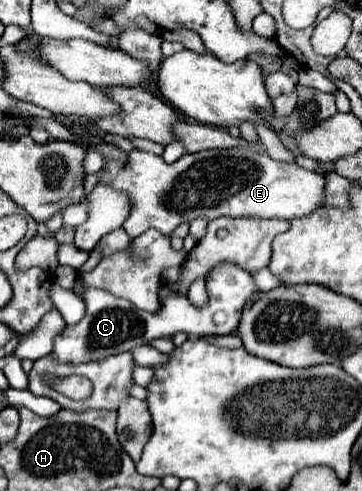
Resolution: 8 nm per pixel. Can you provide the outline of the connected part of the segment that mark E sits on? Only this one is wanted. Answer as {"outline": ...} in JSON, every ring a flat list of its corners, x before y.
{"outline":[[108,143,96,149,108,159,100,171,100,183,126,191,132,201,130,217,124,223,124,231,132,239,148,229,170,235,180,223,190,223,196,217,276,217,290,221,324,205,326,179,322,173,302,169,296,163,274,161,270,155,262,155,252,147,186,153,172,165,164,163,158,155,138,149,124,153]]}

